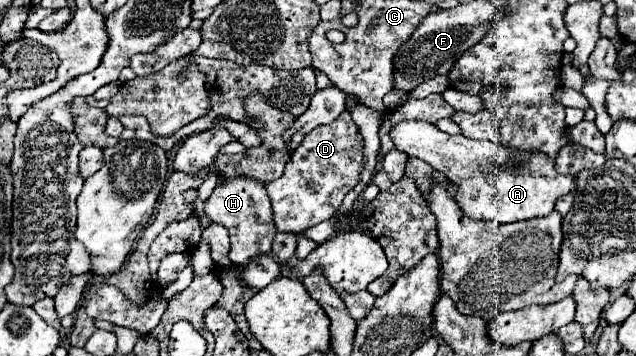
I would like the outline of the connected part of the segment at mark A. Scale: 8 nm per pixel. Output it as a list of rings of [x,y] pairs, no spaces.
[[[402,121],[392,129],[390,137],[398,151],[426,161],[432,169],[442,171],[458,185],[456,203],[462,213],[472,219],[512,223],[550,215],[556,199],[566,195],[574,183],[570,175],[560,175],[554,159],[544,157],[544,153],[532,153],[524,163],[510,163],[514,153],[510,147],[500,147],[492,141],[466,139],[464,135],[448,135],[426,121]]]

